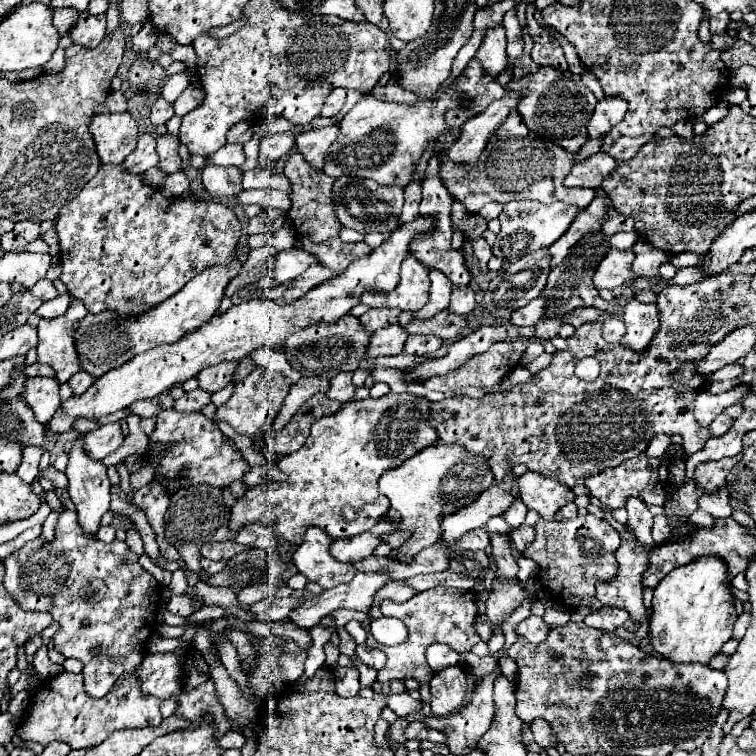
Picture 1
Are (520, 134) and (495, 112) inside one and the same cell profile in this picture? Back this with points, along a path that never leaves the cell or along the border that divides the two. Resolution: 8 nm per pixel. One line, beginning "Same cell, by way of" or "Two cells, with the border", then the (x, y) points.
Two cells, with the border (443, 157), (450, 158), (453, 162), (463, 166), (476, 165), (490, 135), (506, 121), (508, 113), (516, 108)

